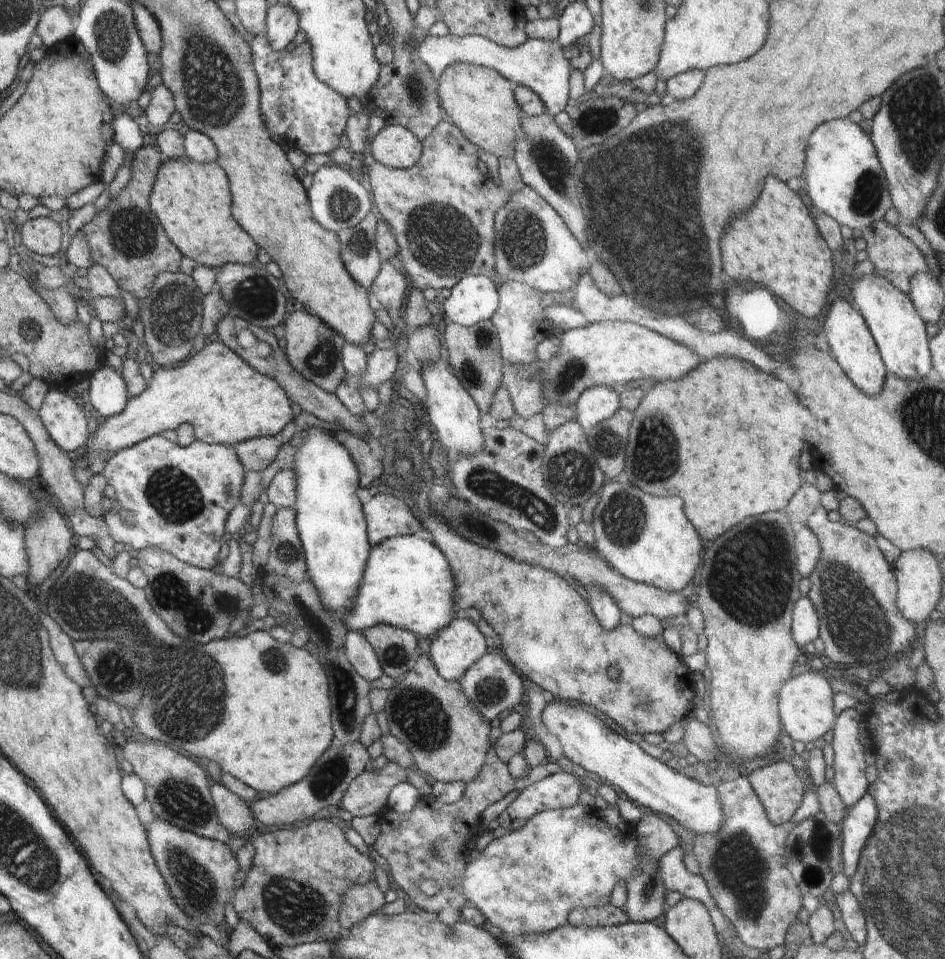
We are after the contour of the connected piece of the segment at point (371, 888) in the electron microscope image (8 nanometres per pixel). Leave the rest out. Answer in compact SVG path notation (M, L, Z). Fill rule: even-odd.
M376 882L367 885L354 885L343 894L343 905L339 912L339 921L345 932L351 927L361 925L370 915L380 912L384 906L384 893Z

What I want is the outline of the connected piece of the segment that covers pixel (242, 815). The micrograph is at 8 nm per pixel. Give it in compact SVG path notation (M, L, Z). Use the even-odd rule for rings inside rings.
M213 782L211 791L219 820L232 834L248 830L254 824L255 816L244 799L222 783Z

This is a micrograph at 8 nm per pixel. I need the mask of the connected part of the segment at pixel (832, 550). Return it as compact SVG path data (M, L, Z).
M820 506L809 516L808 528L818 537L821 544L821 557L808 576L810 592L808 597L819 616L819 636L824 641L825 650L822 654L829 664L867 665L871 668L886 662L892 662L903 652L915 648L921 643L921 635L916 631L916 625L897 608L897 580L891 564L884 558L878 548L875 537L860 531L855 526L845 522L829 521L827 510Z

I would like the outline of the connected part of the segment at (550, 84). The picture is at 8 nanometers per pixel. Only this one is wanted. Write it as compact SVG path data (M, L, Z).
M428 33L428 36L423 36L419 46L419 57L431 68L434 75L440 75L441 72L452 63L468 63L481 67L490 67L499 71L504 75L505 79L509 79L514 86L524 85L543 100L545 110L554 118L556 114L564 111L568 100L570 100L570 75L573 67L570 63L571 54L559 43L559 40L540 40L528 39L522 45L508 48L498 43L493 43L491 40L480 35L458 36L450 33L445 36L434 36Z

